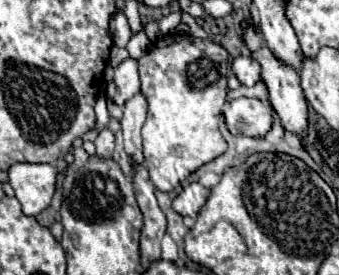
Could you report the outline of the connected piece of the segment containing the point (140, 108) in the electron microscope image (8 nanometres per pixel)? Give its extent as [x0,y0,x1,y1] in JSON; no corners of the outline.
[121,90,147,162]

